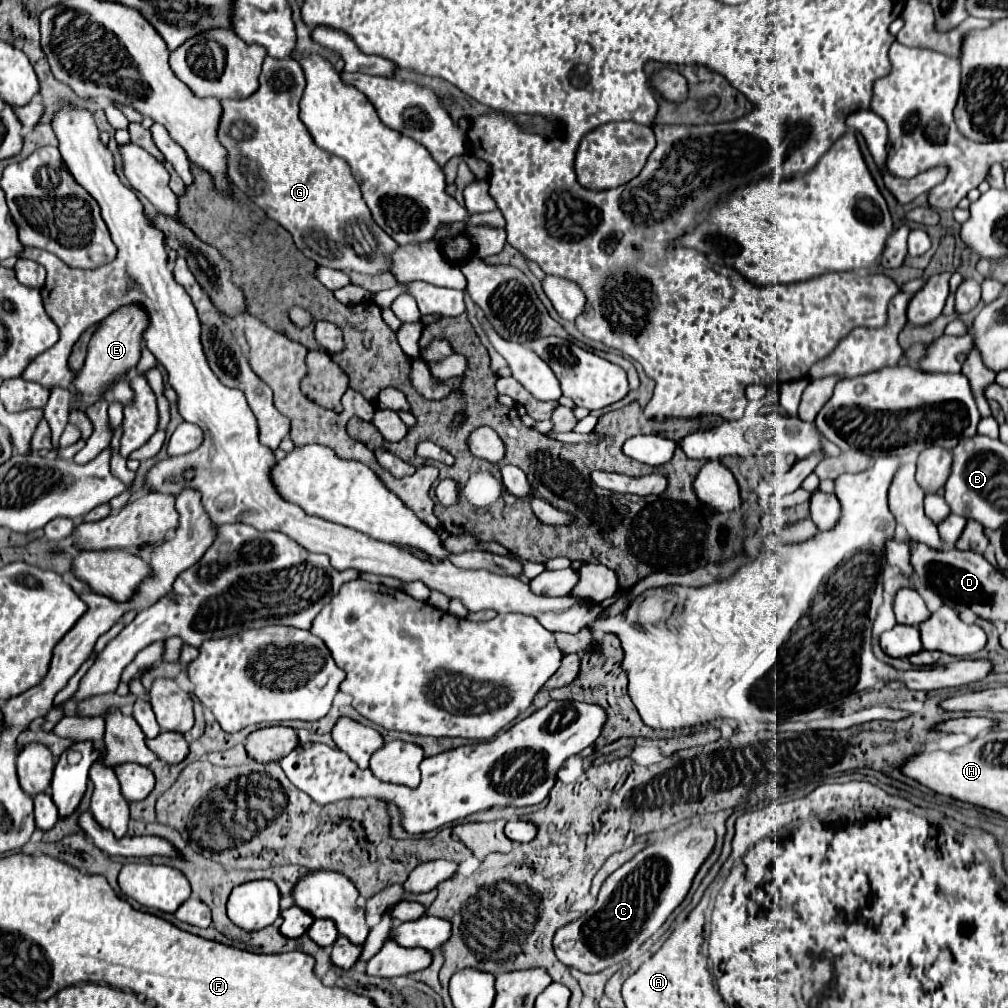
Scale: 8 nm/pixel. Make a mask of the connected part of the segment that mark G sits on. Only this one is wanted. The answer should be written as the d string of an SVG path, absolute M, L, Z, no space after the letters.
M265 58L265 64L263 64L263 72L259 76L259 90L249 96L249 98L243 98L243 100L221 100L221 106L223 106L223 118L221 118L221 124L219 124L219 140L223 142L223 146L229 150L229 174L231 174L231 180L233 184L251 200L255 202L271 220L275 220L277 224L281 224L283 228L287 228L293 236L293 242L295 246L307 256L311 258L313 262L317 262L319 266L327 266L327 268L335 268L335 270L355 270L355 272L361 272L361 274L385 274L391 266L391 254L397 250L397 244L391 236L387 236L379 226L377 222L371 218L371 212L361 196L361 190L359 190L359 184L355 182L353 174L351 174L351 168L349 164L343 160L343 158L337 158L337 156L331 156L327 152L323 152L321 148L315 146L309 130L305 128L305 124L299 120L299 102L301 102L301 96L303 96L303 90L305 90L305 74L303 74L303 68L297 60L275 60L275 58Z

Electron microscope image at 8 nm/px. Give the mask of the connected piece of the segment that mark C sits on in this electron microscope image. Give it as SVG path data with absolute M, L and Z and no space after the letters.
M687 826L675 836L653 842L637 852L603 882L591 910L557 930L553 948L559 962L593 974L627 960L683 902L699 866L709 856L713 846L713 828Z

